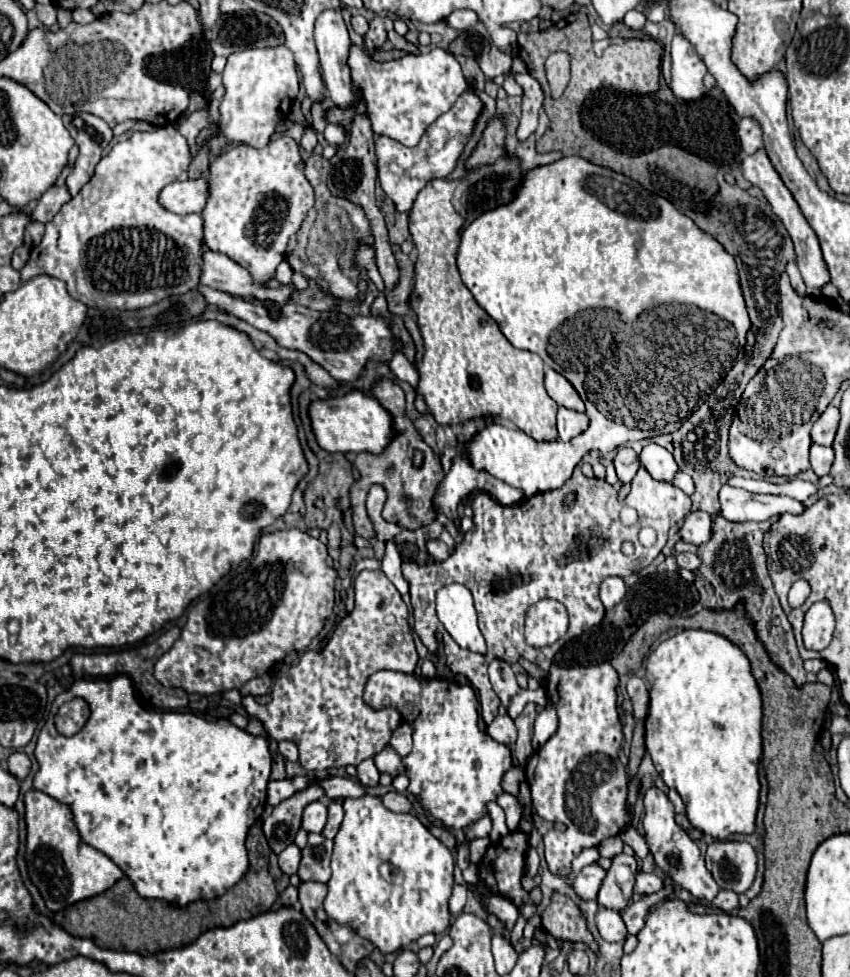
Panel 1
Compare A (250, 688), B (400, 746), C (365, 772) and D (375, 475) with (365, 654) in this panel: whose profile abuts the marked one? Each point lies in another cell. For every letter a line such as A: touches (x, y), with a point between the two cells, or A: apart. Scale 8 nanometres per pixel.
A: touches (249, 694)
B: touches (394, 731)
C: touches (364, 760)
D: apart

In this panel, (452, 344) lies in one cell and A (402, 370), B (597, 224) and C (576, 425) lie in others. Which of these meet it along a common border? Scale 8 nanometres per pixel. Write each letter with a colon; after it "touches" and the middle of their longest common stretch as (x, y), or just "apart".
A: touches (418, 377)
B: touches (472, 293)
C: touches (555, 422)

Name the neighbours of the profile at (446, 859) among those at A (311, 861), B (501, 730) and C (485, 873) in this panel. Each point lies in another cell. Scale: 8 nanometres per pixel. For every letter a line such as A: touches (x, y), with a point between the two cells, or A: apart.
A: touches (330, 861)
B: apart
C: apart

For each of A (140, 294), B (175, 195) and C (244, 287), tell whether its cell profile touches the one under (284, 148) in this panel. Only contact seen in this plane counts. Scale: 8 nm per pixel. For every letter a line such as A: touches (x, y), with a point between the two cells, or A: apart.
A: touches (202, 226)
B: touches (208, 193)
C: touches (238, 264)

